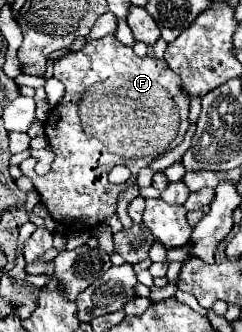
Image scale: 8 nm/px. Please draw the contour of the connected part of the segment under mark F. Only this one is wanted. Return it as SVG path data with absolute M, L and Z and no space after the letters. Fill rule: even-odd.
M115 35L89 41L81 51L61 57L53 65L53 77L65 85L63 99L51 109L45 121L45 135L55 159L45 175L37 175L35 157L25 159L21 163L21 171L33 181L41 203L49 209L57 223L79 221L87 227L97 227L115 213L119 193L137 183L139 169L149 167L159 155L173 151L183 141L189 127L189 95L185 95L181 89L181 77L169 69L165 59L155 59L149 55L141 59ZM115 165L129 167L131 179L125 185L111 185L107 181L107 175Z

